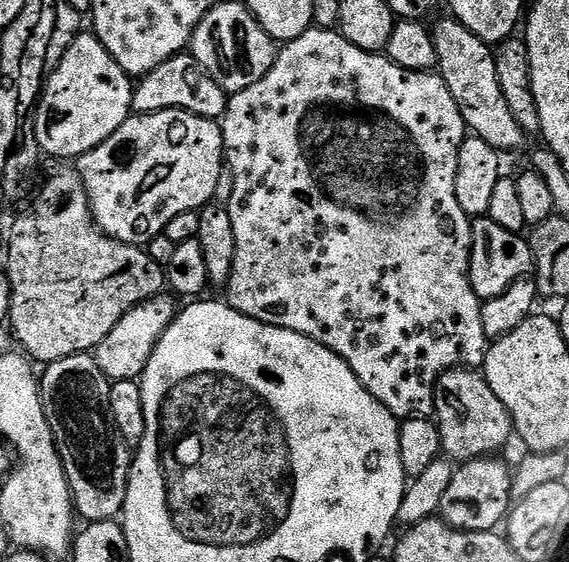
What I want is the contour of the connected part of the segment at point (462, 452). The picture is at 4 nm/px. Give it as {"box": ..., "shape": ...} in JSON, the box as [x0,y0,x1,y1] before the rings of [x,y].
{"box":[435,370,513,462],"shape":[[[452,370],[446,376],[440,376],[437,388],[435,416],[443,452],[452,461],[466,462],[494,457],[510,440],[513,440],[513,425],[509,410],[505,402],[501,402],[501,398],[493,394],[482,371]]]}

